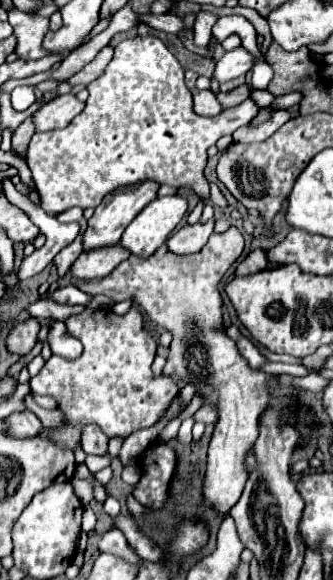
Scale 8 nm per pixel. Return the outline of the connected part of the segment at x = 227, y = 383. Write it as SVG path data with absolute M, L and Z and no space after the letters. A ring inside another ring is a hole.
M231 225L225 233L213 233L199 253L177 255L163 245L149 259L125 259L111 275L103 279L71 281L87 293L107 295L115 303L117 297L135 301L151 321L173 335L163 373L175 373L179 381L191 381L197 393L205 393L203 403L213 405L219 415L209 443L203 495L205 503L215 505L221 513L227 513L237 503L249 477L245 471L245 453L251 449L251 441L255 441L259 435L259 415L271 401L271 393L265 393L265 389L269 389L273 381L273 375L249 367L247 359L239 353L235 341L227 335L223 325L219 281L239 259L241 251L243 235Z

